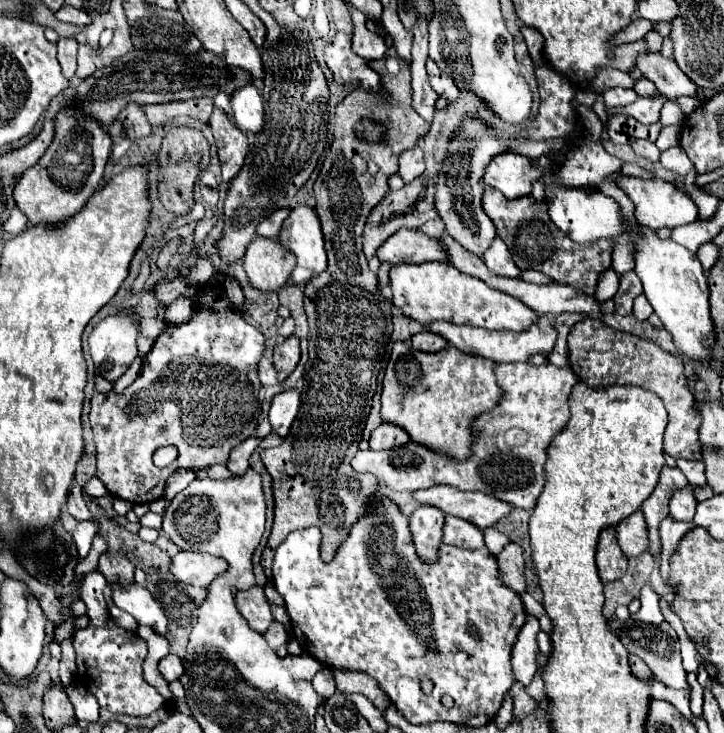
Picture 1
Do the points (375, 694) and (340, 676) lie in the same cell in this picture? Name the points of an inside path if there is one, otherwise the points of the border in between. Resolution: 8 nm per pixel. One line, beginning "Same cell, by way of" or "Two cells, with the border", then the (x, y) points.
Same cell, by way of (357, 685)

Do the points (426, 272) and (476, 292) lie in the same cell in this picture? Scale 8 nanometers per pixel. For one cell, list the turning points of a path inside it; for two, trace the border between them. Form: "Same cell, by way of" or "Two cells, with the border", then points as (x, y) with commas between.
Same cell, by way of (450, 281)

